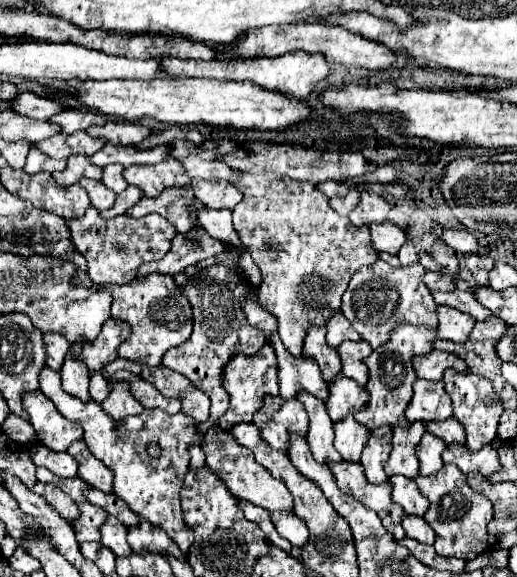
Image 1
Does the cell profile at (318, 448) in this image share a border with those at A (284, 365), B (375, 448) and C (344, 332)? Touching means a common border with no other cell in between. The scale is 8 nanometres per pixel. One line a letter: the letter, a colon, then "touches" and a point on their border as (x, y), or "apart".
A: touches (310, 393)
B: apart
C: apart

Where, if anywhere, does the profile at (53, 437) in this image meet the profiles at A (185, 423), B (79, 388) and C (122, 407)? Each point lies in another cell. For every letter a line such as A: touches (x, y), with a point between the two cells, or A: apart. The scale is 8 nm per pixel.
A: touches (61, 414)
B: apart
C: apart

